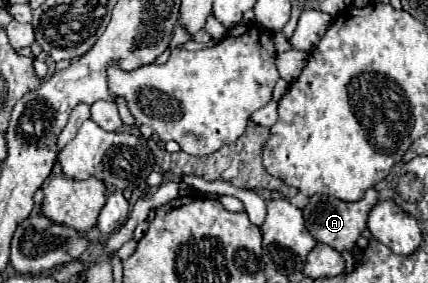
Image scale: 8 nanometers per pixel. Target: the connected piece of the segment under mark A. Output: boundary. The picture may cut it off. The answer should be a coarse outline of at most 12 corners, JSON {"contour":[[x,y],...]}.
{"contour":[[379,192],[357,202],[311,196],[303,208],[317,242],[345,250],[355,262],[367,216]]}

